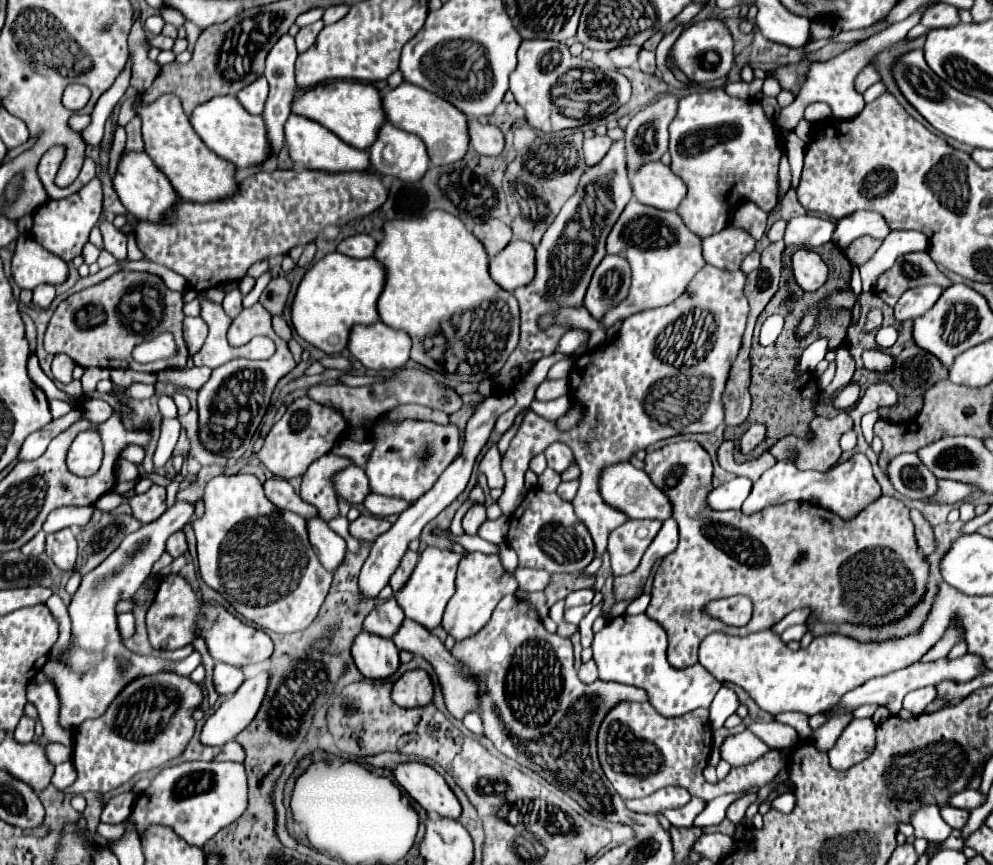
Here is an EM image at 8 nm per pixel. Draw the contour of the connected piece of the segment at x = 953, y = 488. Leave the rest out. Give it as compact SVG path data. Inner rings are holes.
M940 481L940 493L936 493L936 497L932 499L938 503L958 503L972 491L976 491L972 489L972 485L960 485L956 481Z

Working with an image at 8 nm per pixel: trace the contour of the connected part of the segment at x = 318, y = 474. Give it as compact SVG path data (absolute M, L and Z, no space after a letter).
M328 453L328 455L320 457L318 461L314 461L302 477L300 495L302 495L302 499L316 505L316 509L324 521L330 521L338 515L338 497L330 485L330 475L336 469L346 467L348 463L350 463L348 459Z

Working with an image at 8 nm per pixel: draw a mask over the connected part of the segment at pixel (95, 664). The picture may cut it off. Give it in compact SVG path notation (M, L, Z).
M176 501L168 513L164 513L158 521L142 525L136 533L128 535L120 547L96 569L82 577L78 591L68 605L68 613L72 619L72 643L70 649L62 655L60 663L48 661L42 673L56 685L60 695L60 725L64 729L76 729L80 721L100 717L108 707L108 701L120 693L120 689L132 681L136 675L152 675L160 671L174 671L180 675L190 675L202 661L200 653L192 653L184 661L164 661L158 657L140 657L124 649L120 641L120 633L116 627L116 611L114 605L120 599L130 599L136 589L150 575L152 565L164 553L166 539L180 531L194 515L194 503Z

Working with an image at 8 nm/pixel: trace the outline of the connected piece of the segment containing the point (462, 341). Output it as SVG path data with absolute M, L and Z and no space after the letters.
M432 211L422 219L390 221L374 257L386 267L386 289L378 299L380 321L404 329L412 337L412 361L444 375L448 383L480 383L500 371L518 345L520 311L512 293L504 291L488 273L488 253L466 225L444 211Z

